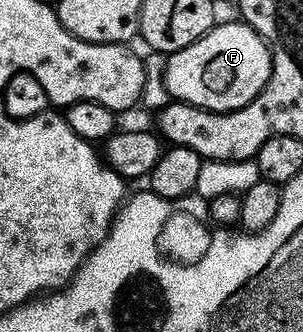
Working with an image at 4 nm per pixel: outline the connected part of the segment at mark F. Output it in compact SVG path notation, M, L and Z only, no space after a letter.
M216 23L201 39L167 56L167 96L210 112L232 112L263 89L271 73L271 49L248 24Z

